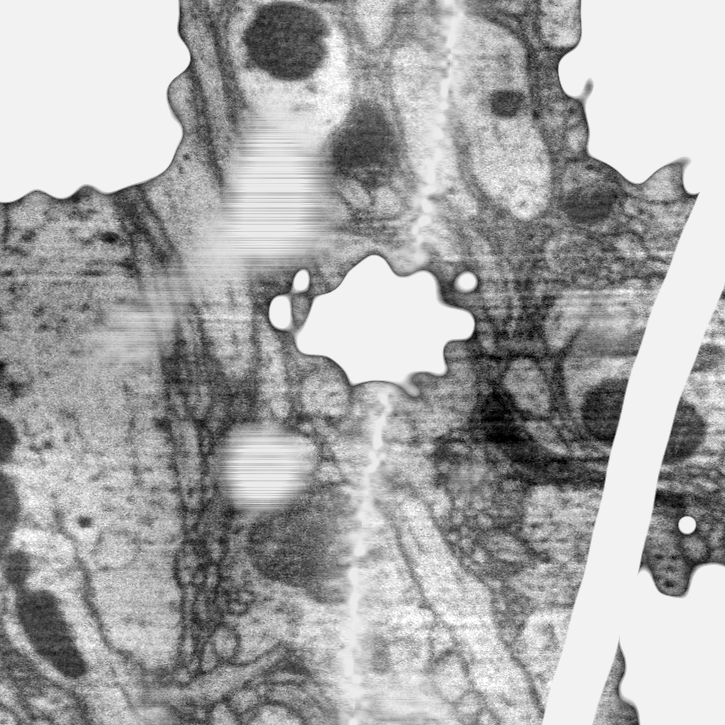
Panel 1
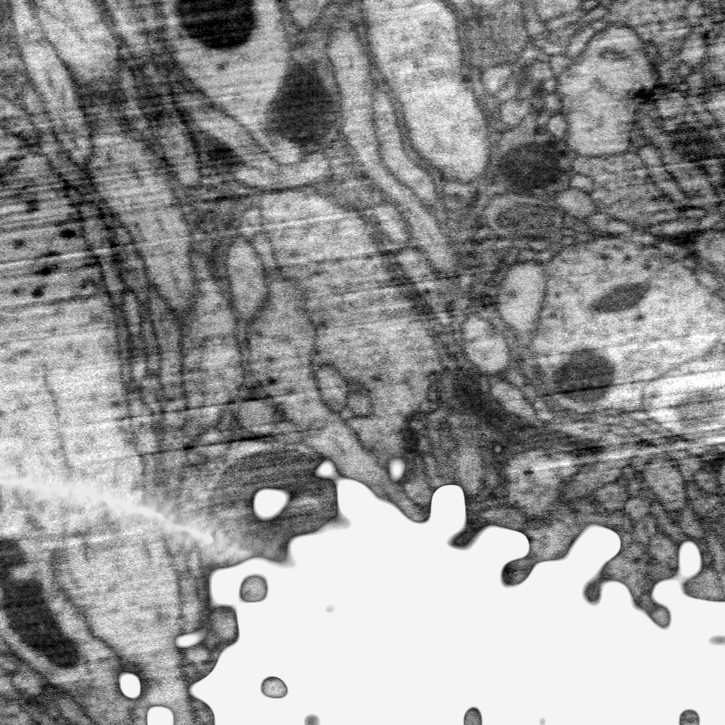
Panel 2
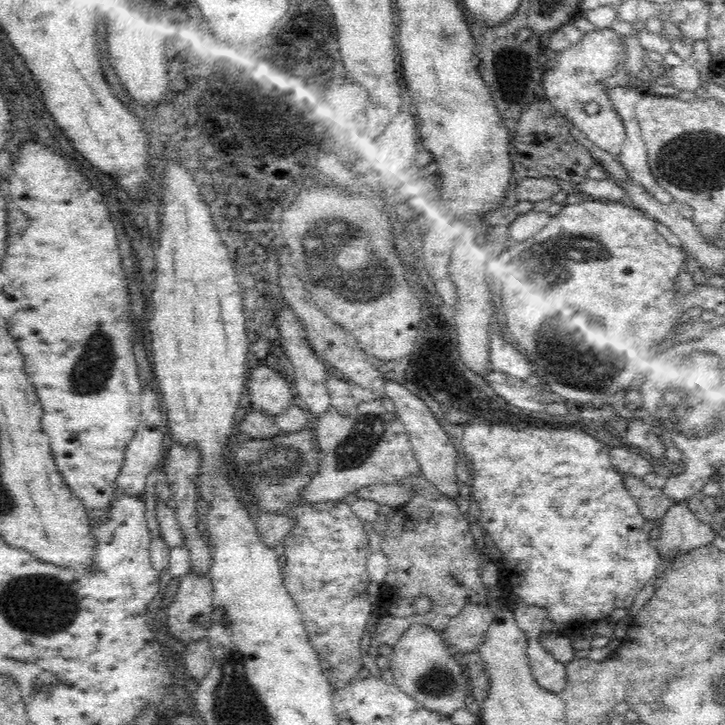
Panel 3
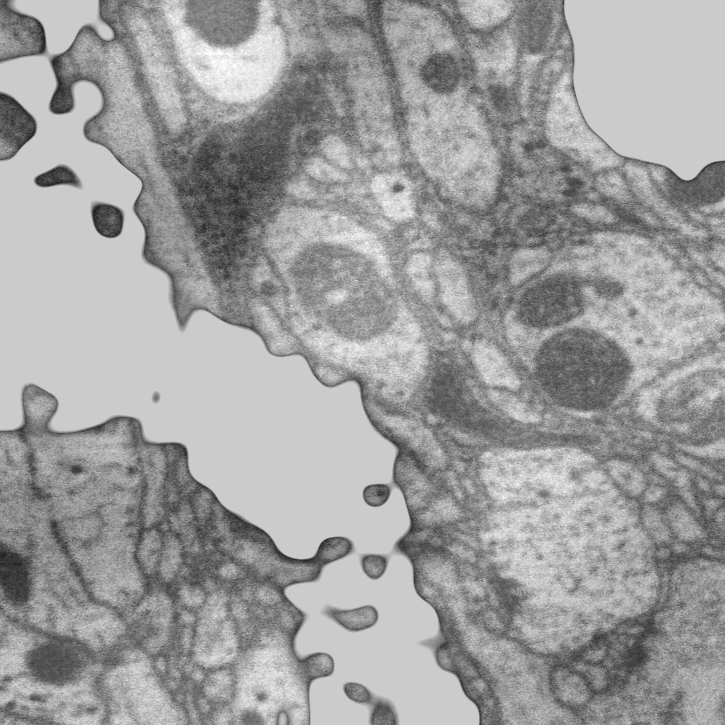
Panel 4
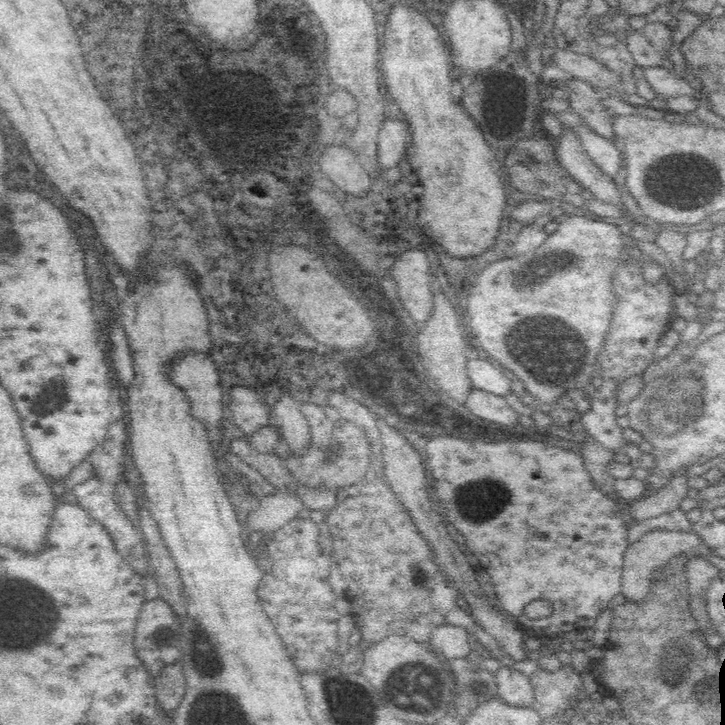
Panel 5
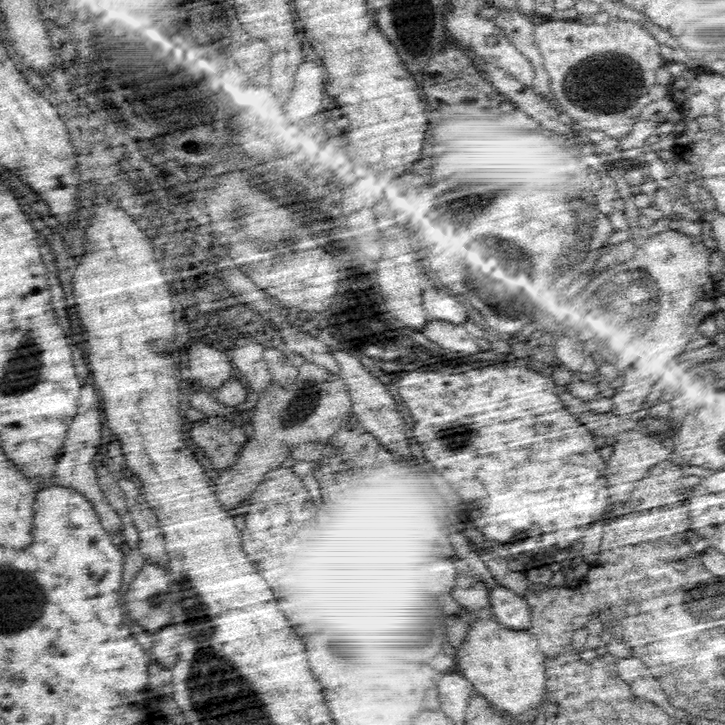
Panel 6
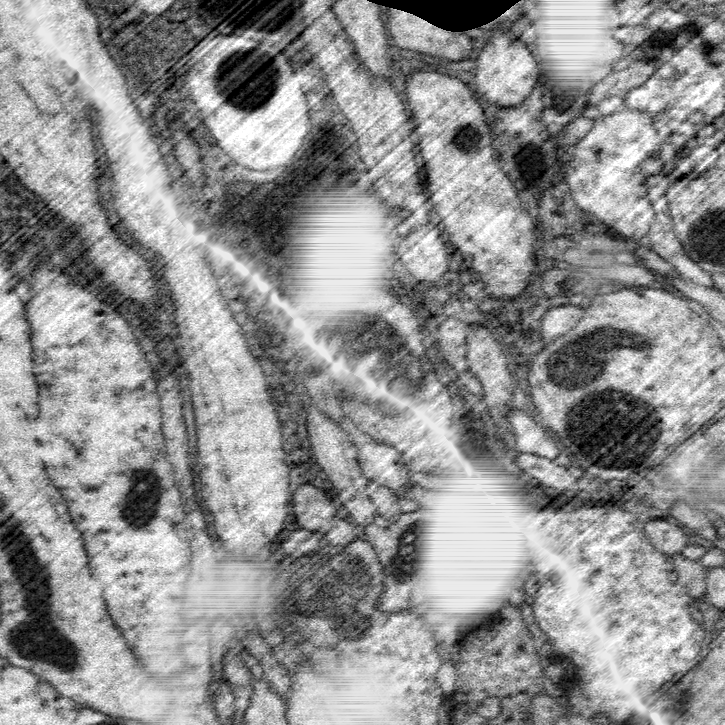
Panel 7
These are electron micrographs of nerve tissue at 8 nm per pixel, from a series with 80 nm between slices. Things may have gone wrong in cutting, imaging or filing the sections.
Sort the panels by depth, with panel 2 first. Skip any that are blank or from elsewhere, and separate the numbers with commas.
2, 1, 4, 7, 3, 6, 5

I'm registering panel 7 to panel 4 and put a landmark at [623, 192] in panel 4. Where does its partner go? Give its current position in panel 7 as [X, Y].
[654, 253]

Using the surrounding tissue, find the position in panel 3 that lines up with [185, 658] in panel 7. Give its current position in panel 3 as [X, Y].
[126, 524]

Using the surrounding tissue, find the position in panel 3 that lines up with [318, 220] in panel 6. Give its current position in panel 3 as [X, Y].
[397, 262]

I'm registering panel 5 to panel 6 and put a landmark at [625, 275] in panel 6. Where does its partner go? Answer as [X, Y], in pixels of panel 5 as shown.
[685, 375]

